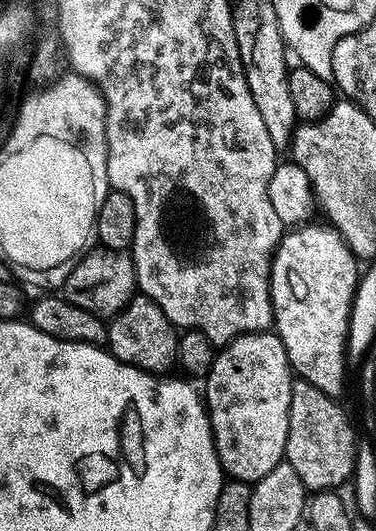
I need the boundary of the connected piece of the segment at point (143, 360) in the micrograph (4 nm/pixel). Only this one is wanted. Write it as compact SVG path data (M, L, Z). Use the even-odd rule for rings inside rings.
M139 293L132 297L116 315L110 316L106 329L106 350L122 363L128 363L152 373L167 373L170 372L167 371L170 367L176 366L175 354L179 344L177 329L148 295Z

